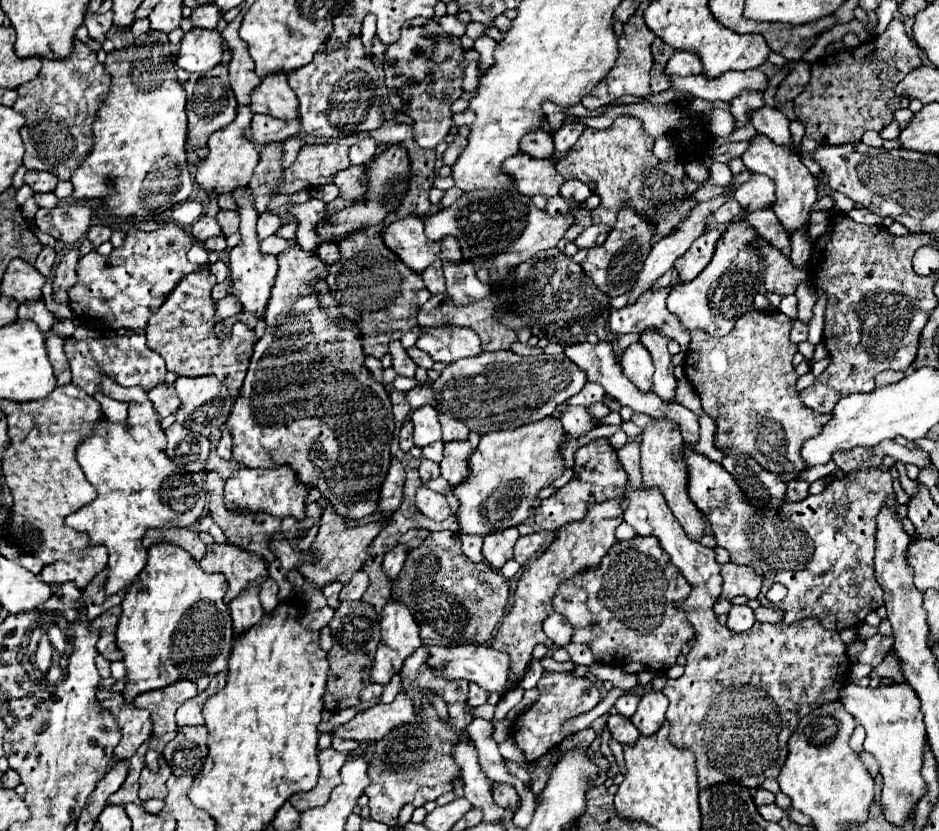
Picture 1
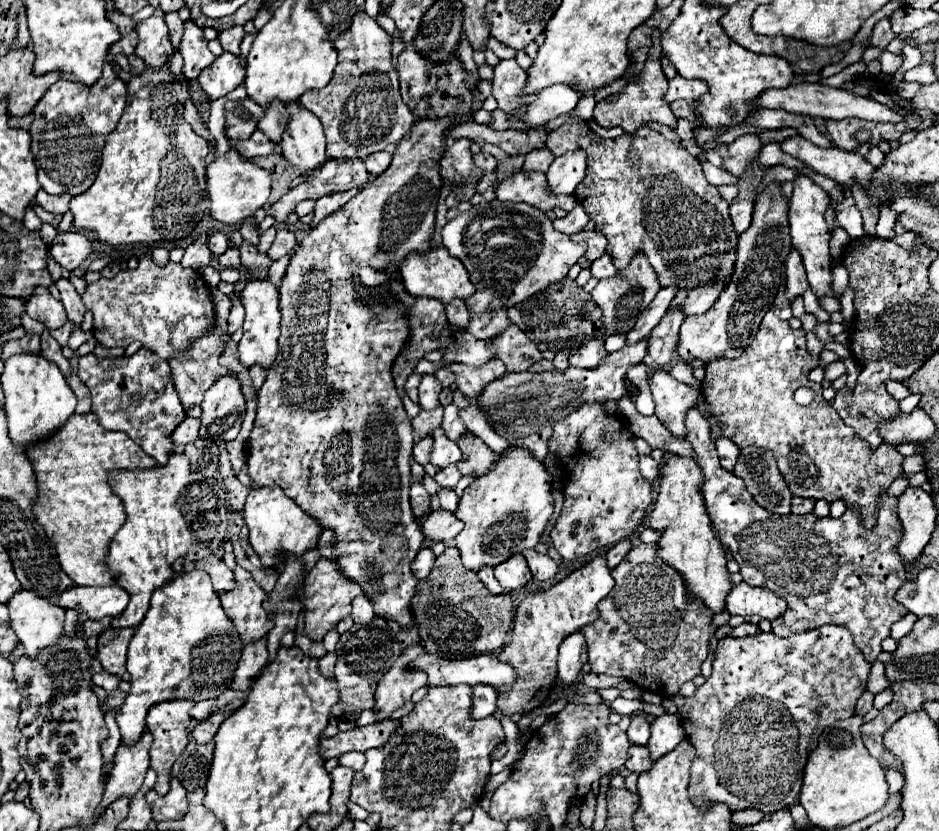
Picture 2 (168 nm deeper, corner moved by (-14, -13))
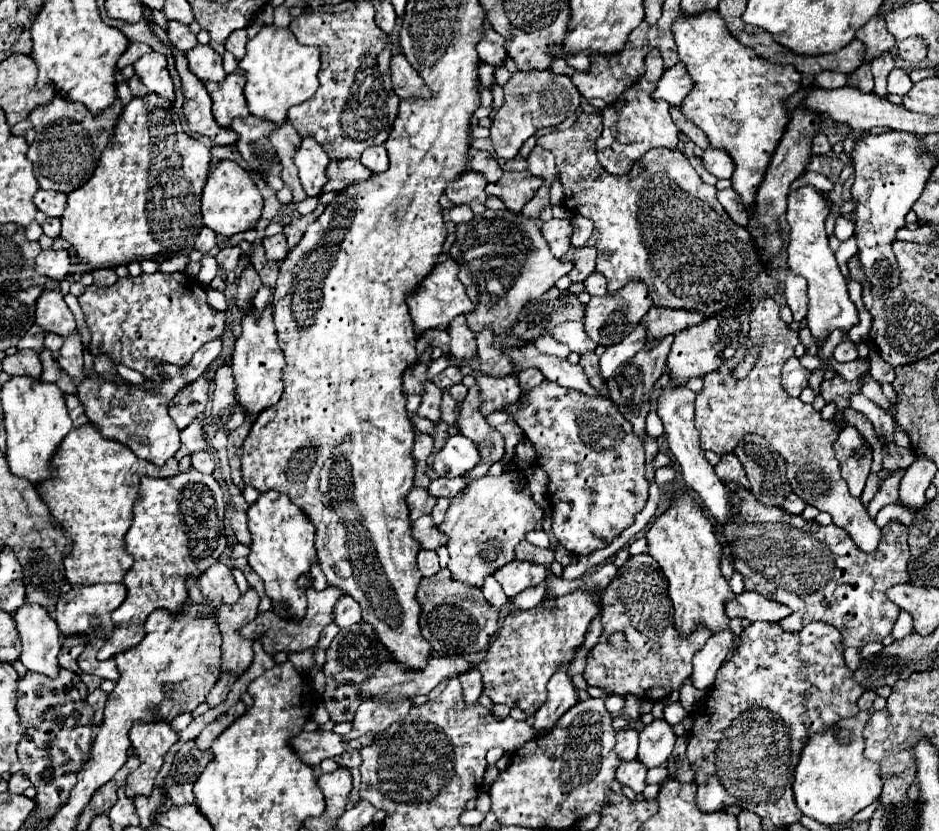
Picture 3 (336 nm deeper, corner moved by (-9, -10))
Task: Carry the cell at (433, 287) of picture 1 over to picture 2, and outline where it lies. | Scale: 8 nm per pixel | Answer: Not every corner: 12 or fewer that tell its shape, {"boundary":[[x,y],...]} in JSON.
{"boundary":[[464,300],[446,304],[448,322],[468,326],[468,308]]}

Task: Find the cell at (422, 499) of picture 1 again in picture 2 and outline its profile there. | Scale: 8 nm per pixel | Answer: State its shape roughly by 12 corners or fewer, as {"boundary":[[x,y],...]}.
{"boundary":[[432,510],[422,524],[426,538],[450,542],[462,530],[454,512]]}

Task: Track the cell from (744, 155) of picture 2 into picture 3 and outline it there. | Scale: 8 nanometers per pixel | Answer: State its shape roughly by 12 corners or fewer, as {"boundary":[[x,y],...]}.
{"boundary":[[703,151],[705,169],[717,179],[731,179],[733,161],[725,151]]}

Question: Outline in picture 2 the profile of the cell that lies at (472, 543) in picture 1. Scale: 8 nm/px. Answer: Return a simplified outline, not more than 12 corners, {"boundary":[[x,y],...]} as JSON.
{"boundary":[[480,568],[478,578],[490,588],[490,592],[504,592],[494,578],[494,568]]}

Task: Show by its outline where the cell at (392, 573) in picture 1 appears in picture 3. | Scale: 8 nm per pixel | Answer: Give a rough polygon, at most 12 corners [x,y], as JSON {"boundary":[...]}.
{"boundary":[[421,549],[417,567],[425,577],[435,575],[439,557],[435,551]]}

